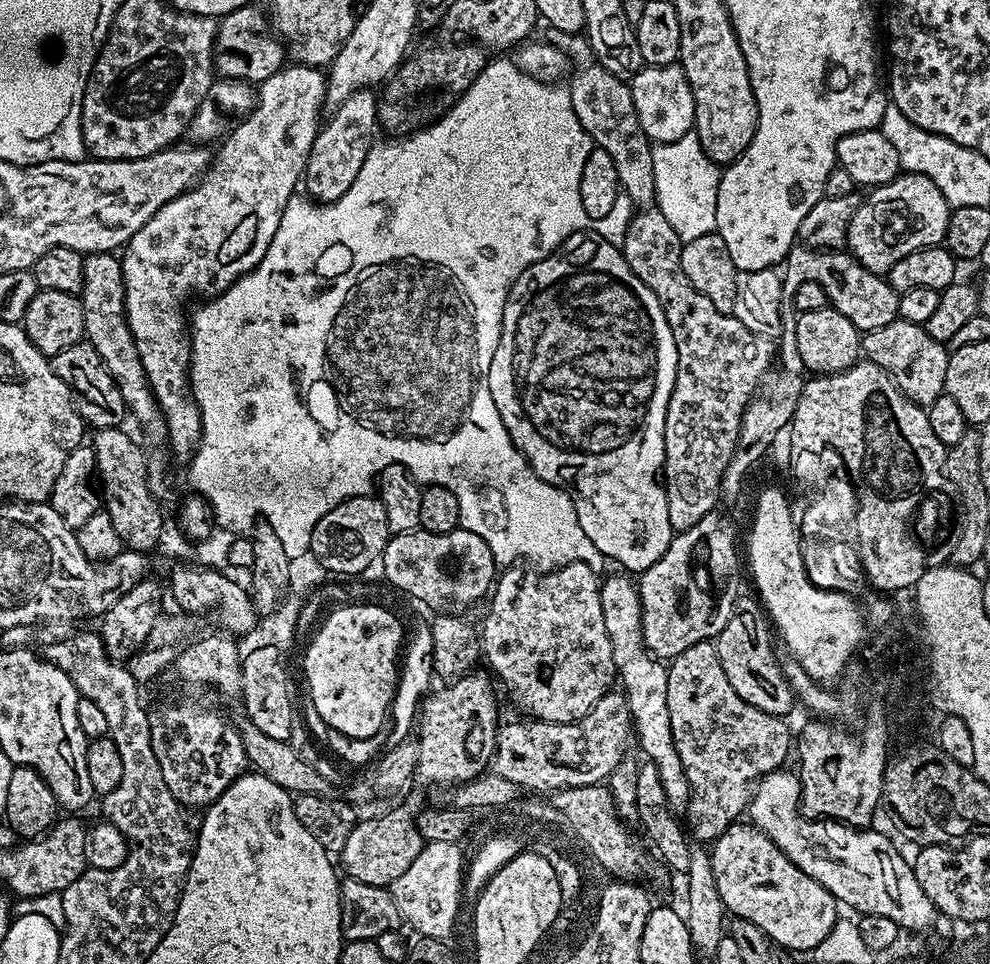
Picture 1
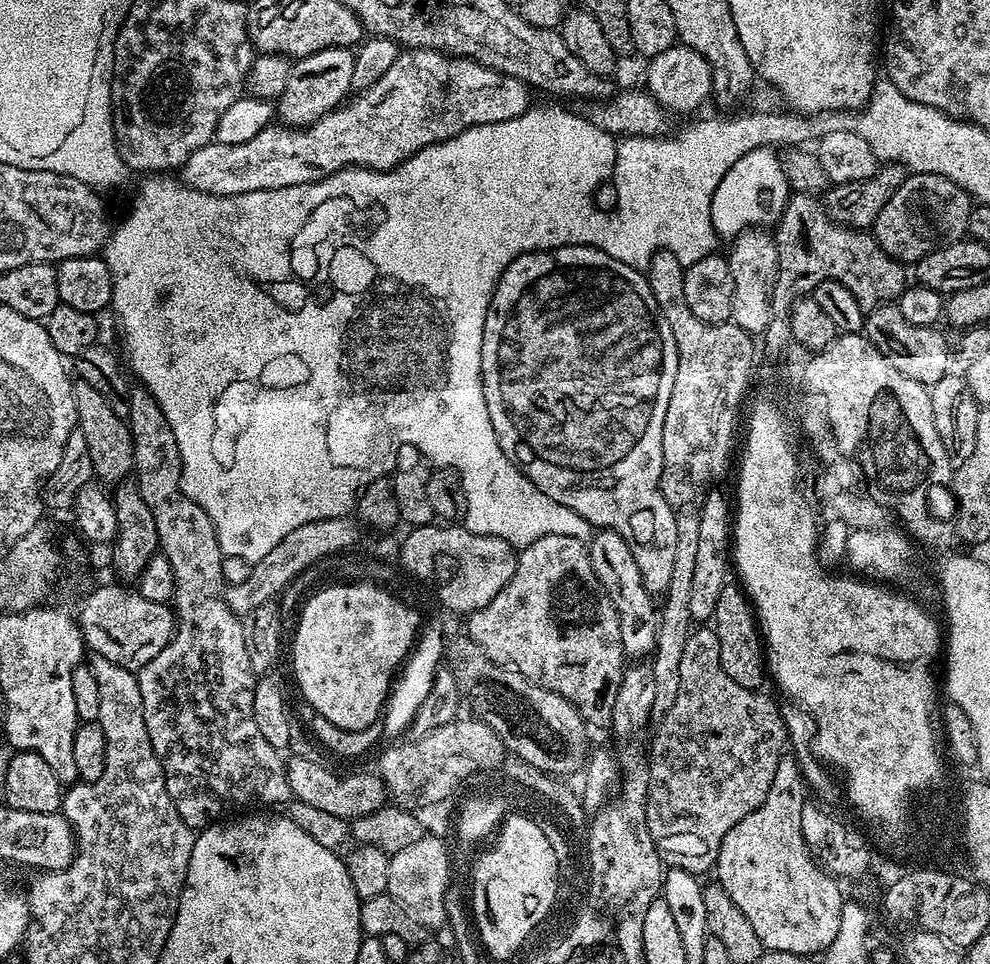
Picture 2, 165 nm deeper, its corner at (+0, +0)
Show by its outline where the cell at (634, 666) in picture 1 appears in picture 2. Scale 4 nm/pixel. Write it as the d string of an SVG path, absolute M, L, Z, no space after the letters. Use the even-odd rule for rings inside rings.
M608 529L597 531L589 543L591 566L599 584L606 590L611 604L618 616L619 633L625 655L632 660L649 657L656 647L656 630L659 624L658 610L653 595L642 582L641 570L638 569L628 543L617 532Z

